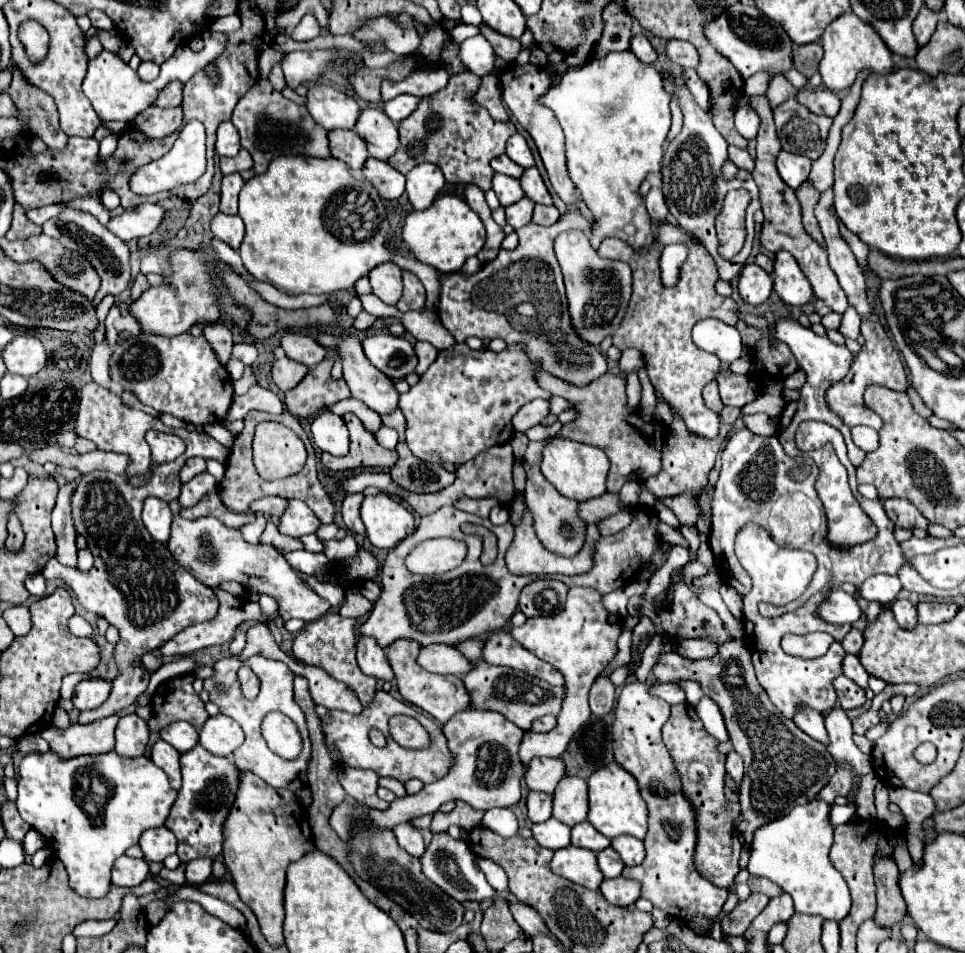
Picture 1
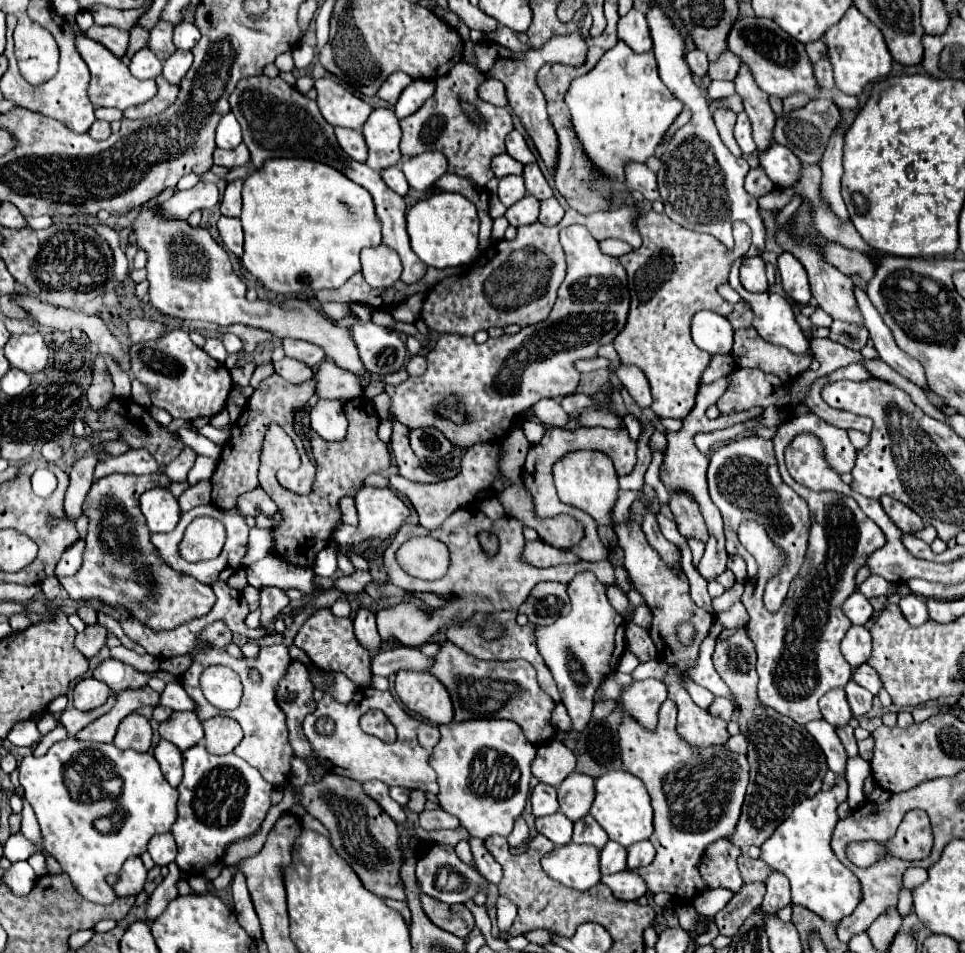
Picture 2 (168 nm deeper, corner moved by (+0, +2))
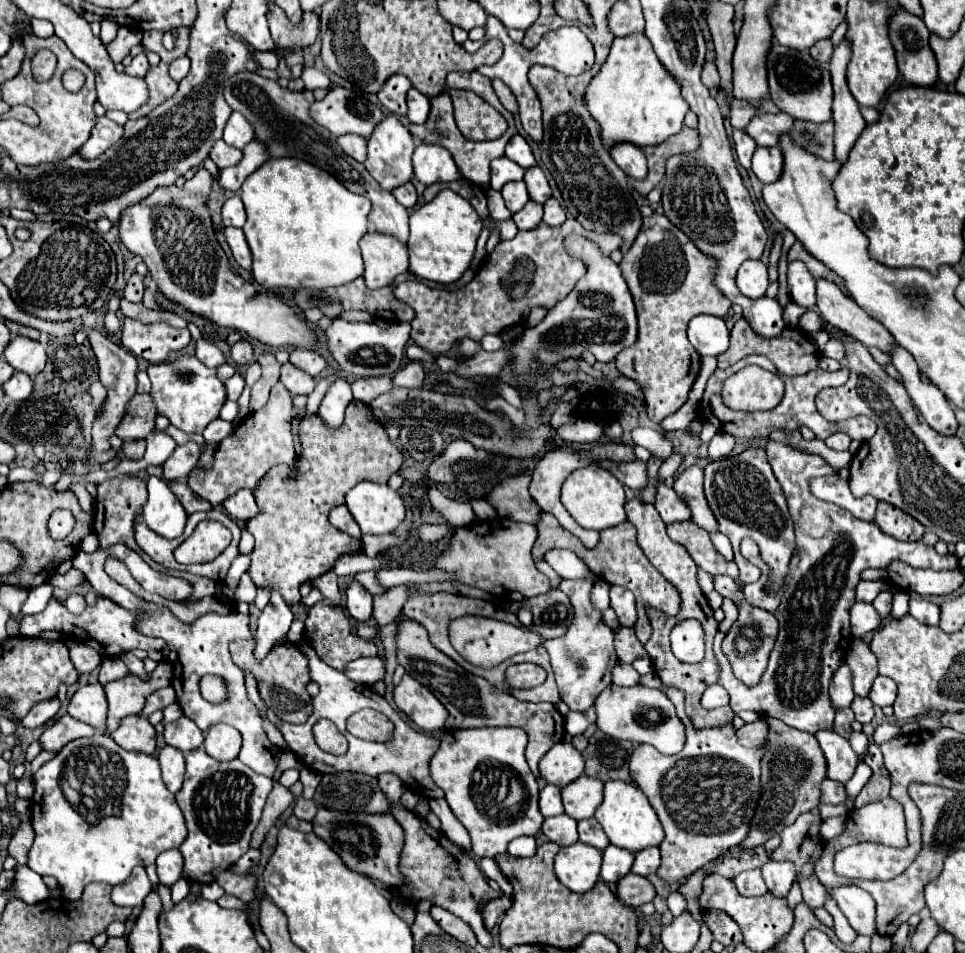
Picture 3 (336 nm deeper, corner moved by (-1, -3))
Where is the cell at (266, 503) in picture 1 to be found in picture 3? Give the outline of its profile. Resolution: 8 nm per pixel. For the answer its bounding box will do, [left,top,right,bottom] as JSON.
[222,488,260,520]

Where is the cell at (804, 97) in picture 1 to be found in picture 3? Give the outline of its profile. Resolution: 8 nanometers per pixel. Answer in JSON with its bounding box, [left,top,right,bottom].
[746,112,790,146]

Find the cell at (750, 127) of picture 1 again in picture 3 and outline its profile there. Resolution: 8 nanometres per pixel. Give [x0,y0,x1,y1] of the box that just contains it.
[734,130,756,170]

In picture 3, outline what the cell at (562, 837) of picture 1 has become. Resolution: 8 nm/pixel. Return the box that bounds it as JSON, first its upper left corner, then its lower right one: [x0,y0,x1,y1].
[542,814,578,846]

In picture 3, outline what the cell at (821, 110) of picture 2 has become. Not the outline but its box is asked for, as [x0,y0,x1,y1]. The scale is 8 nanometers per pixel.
[790,120,834,160]

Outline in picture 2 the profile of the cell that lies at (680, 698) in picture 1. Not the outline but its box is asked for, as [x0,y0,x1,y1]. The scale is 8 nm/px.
[619,679,667,729]

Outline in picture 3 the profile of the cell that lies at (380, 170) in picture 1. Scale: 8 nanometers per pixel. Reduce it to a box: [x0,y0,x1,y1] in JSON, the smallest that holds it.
[392,182,418,208]

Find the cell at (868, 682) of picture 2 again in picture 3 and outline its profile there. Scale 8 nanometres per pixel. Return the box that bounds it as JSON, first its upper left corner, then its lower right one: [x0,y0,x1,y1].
[870,676,896,706]

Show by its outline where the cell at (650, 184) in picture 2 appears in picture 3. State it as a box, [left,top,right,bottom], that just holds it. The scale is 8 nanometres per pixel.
[610,142,648,178]

